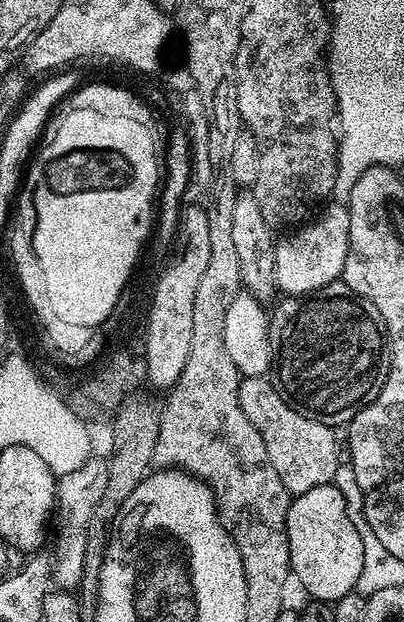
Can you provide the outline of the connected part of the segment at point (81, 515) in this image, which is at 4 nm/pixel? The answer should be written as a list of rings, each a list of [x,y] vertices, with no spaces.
[[[90,457],[78,469],[59,476],[56,486],[56,555],[52,565],[55,584],[63,590],[77,590],[80,585],[86,558],[86,535],[94,509],[102,499],[107,485],[107,462]]]

